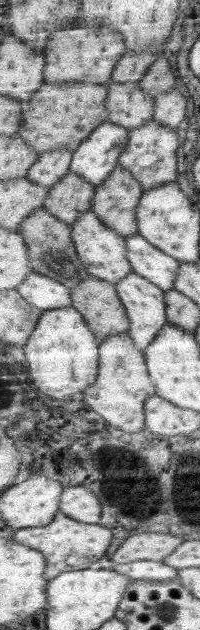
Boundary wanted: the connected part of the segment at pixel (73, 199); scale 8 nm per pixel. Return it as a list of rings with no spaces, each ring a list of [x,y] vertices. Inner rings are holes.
[[[70,171],[63,179],[60,179],[56,183],[55,187],[51,188],[51,193],[48,195],[45,208],[59,219],[73,226],[83,214],[93,210],[97,187],[98,186],[90,182],[85,176]]]

